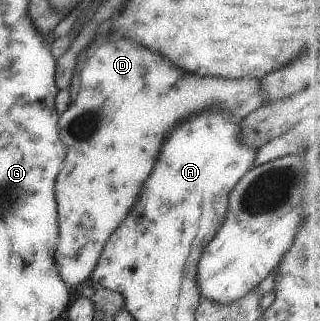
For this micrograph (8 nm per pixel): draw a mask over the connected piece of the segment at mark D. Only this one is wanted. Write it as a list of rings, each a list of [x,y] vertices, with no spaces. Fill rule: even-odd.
[[[114,34],[92,40],[80,52],[68,91],[70,105],[57,122],[60,127],[60,141],[66,145],[66,157],[54,187],[58,203],[58,238],[53,259],[60,280],[72,290],[89,280],[108,237],[120,226],[136,202],[142,183],[155,163],[164,133],[177,124],[176,119],[215,106],[228,112],[229,118],[238,122],[262,106],[265,95],[261,94],[261,81],[258,79],[188,75],[170,65],[168,61],[160,59],[156,53],[150,53],[131,40]]]

